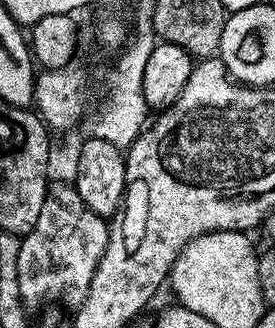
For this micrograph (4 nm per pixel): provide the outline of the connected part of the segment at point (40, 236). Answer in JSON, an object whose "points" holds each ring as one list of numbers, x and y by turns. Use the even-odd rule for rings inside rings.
{"points":[[56,185,49,190,34,229,30,229,30,233,21,238,18,249,18,293,23,310,36,311,55,299,69,303,72,309,84,302,90,281,98,269,98,261,108,244,110,227,104,223,107,223,105,216,90,210,86,201,78,197,75,186]]}

